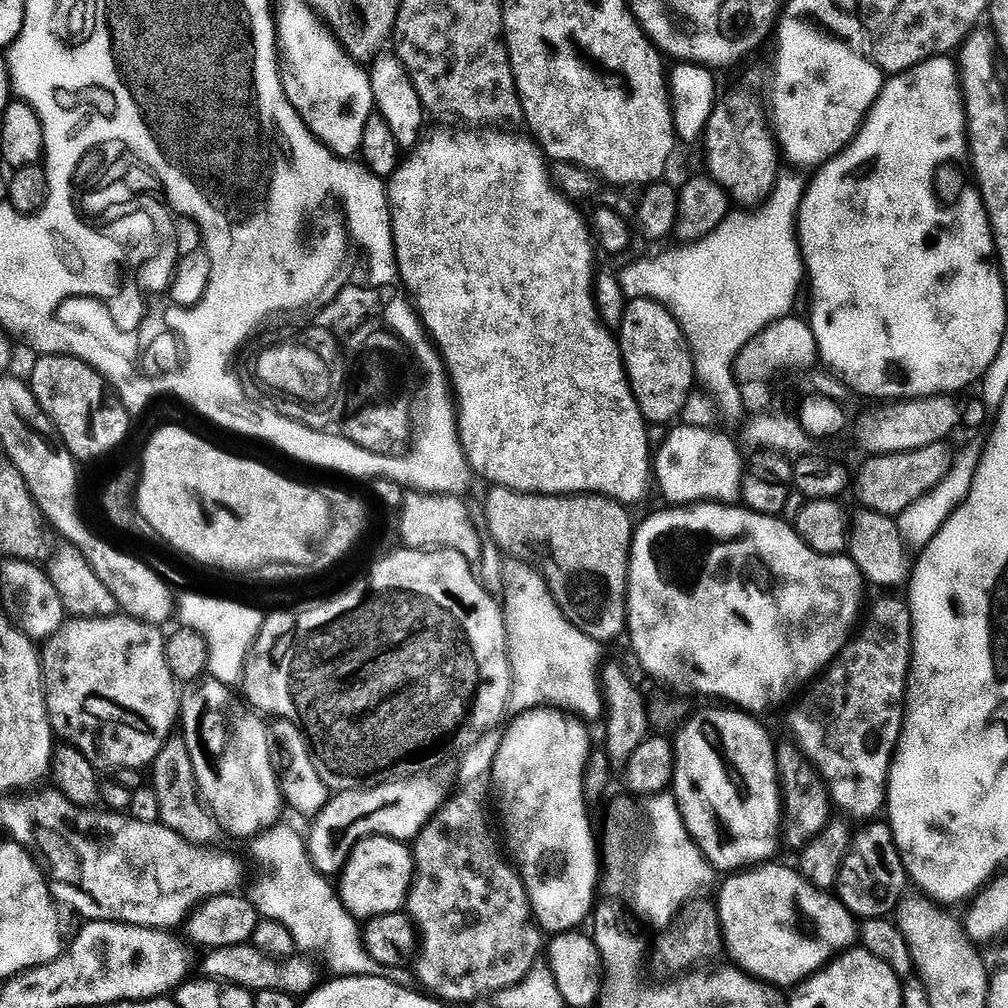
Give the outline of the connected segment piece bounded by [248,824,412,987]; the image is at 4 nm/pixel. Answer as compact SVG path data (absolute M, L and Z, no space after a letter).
M278 824L253 837L248 846L251 857L270 872L268 878L260 881L249 893L253 909L257 909L263 919L282 922L294 936L297 949L310 954L315 949L323 952L335 975L386 977L395 985L407 987L412 978L411 971L407 967L384 967L372 958L364 947L359 921L341 903L333 883L331 886L329 879L317 871L308 850L302 853L302 864L298 866L288 866L288 860L274 862L270 848L258 850L258 844L268 842L274 832L278 832Z

